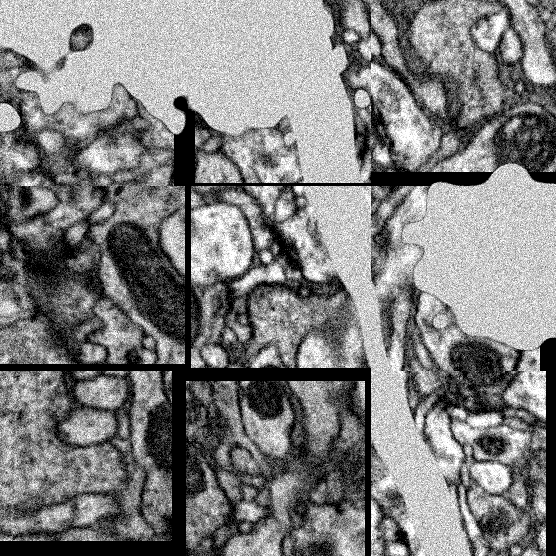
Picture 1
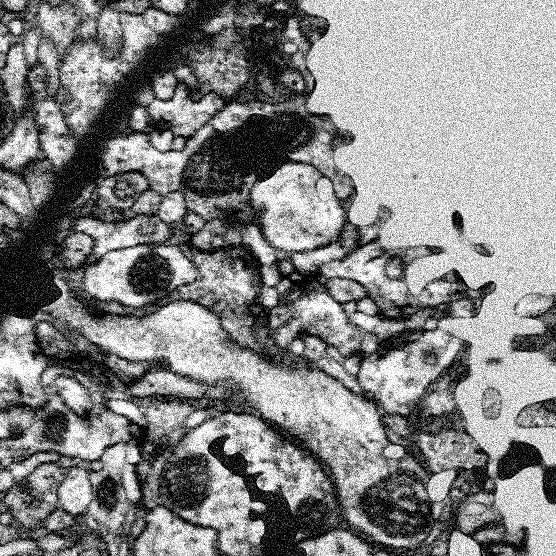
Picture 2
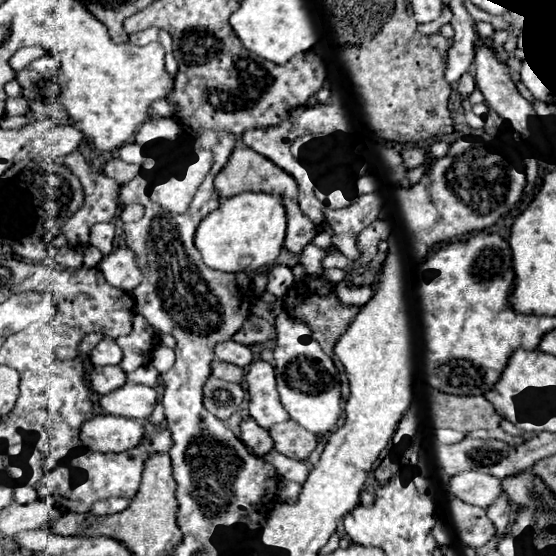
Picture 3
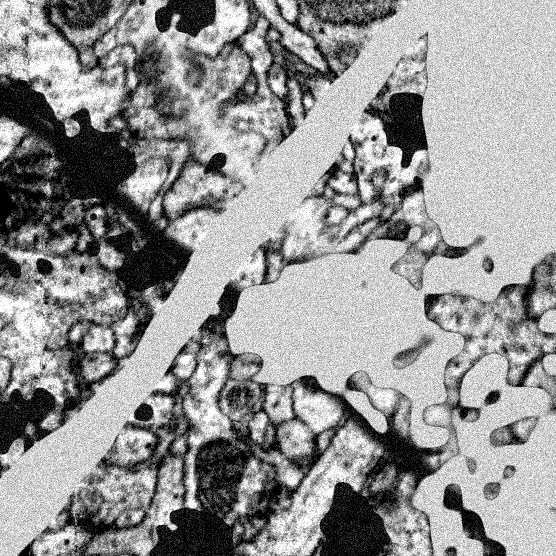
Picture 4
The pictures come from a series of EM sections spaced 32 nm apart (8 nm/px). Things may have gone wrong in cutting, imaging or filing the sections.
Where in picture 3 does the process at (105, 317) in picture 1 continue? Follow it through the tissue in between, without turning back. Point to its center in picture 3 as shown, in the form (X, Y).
(137, 346)

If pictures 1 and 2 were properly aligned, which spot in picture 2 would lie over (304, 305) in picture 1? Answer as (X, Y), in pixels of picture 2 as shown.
(243, 311)

